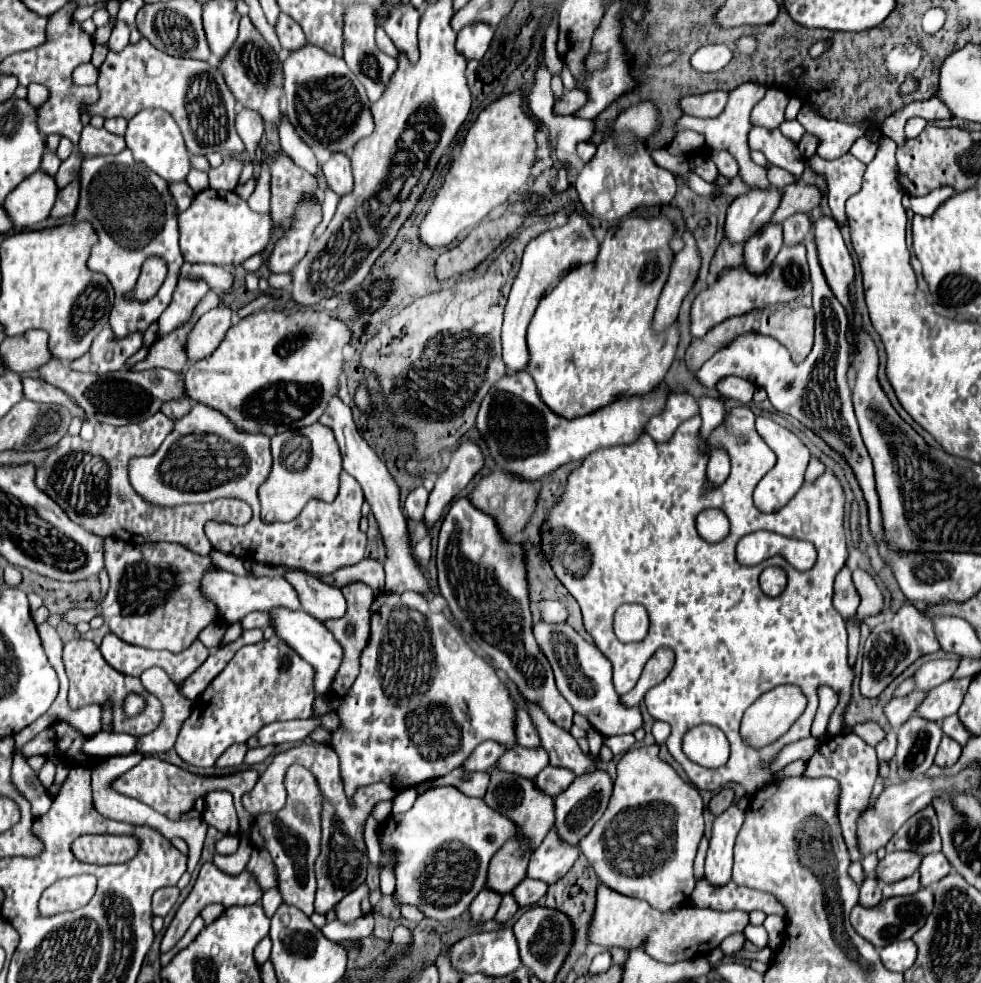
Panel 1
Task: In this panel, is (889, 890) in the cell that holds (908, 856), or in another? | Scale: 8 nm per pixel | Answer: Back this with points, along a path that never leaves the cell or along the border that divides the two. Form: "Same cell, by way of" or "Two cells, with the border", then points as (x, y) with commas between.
Two cells, with the border (882, 885), (901, 881), (902, 879), (910, 877), (910, 875), (913, 875), (915, 872), (917, 872)

